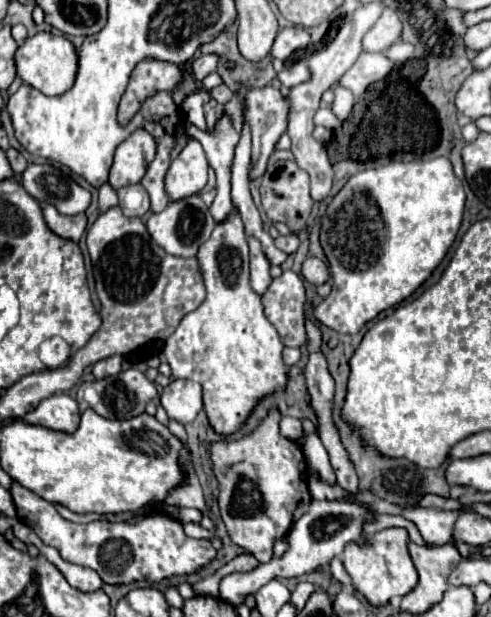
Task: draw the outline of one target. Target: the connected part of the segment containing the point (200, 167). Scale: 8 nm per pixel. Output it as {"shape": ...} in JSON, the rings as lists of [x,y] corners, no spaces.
{"shape":[[[190,139],[186,147],[172,159],[166,173],[166,191],[172,201],[196,195],[204,189],[208,181],[208,161],[202,145],[196,139]]]}

